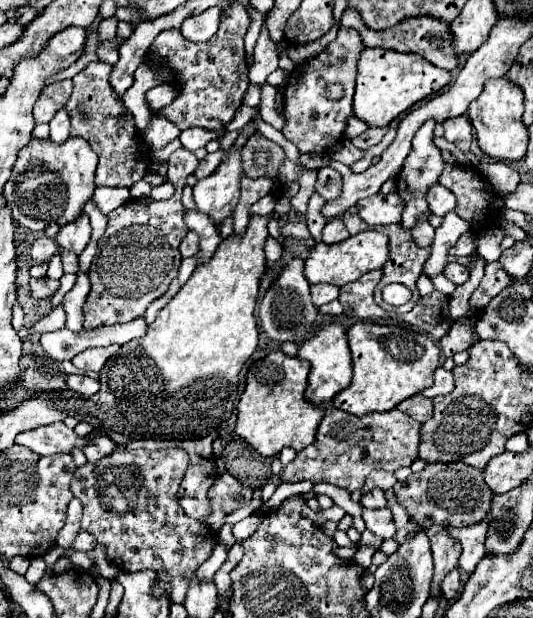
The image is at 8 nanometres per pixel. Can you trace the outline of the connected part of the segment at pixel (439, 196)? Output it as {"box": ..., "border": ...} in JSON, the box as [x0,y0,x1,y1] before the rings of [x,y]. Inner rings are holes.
{"box":[428,184,456,216],"border":[[[436,184],[436,186],[432,186],[432,190],[428,190],[428,206],[430,206],[432,214],[446,216],[450,210],[454,210],[456,196],[450,190],[446,190],[444,186]]]}

